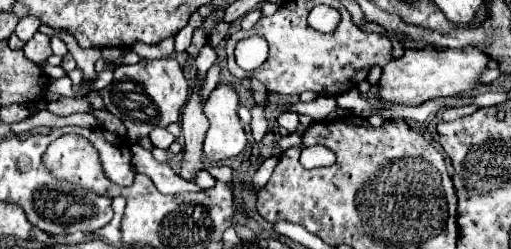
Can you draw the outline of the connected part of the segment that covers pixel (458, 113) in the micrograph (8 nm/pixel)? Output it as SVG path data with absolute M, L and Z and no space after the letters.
M470 105L470 107L458 107L458 109L444 109L442 119L444 119L444 121L454 121L454 119L460 119L460 117L470 115L470 113L474 113L474 111L476 111L474 105Z

